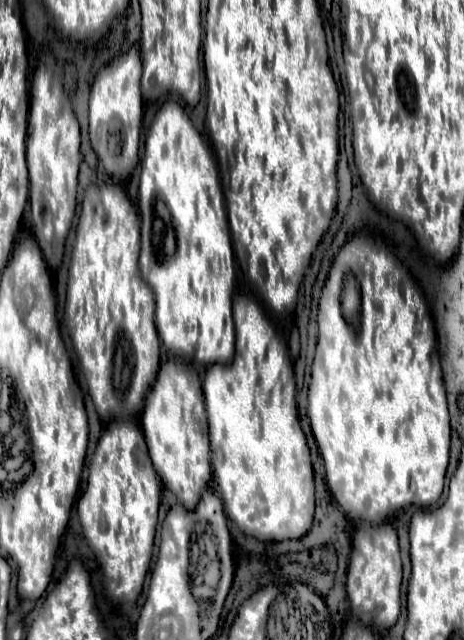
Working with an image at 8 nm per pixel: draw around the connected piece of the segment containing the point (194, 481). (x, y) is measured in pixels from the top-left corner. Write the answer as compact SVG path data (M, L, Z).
M164 363L160 367L156 375L156 383L150 389L144 403L142 433L148 445L148 455L154 463L154 471L164 481L166 489L172 491L188 511L194 511L202 491L208 487L212 479L202 387L194 371L188 373L178 363Z

